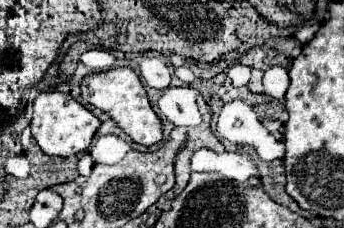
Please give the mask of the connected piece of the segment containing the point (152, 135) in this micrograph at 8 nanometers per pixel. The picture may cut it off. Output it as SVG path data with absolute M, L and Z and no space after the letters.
M113 67L109 71L85 77L81 83L81 97L87 103L91 103L93 107L105 111L135 143L151 147L161 141L161 119L151 109L149 99L147 99L147 91L133 69Z

